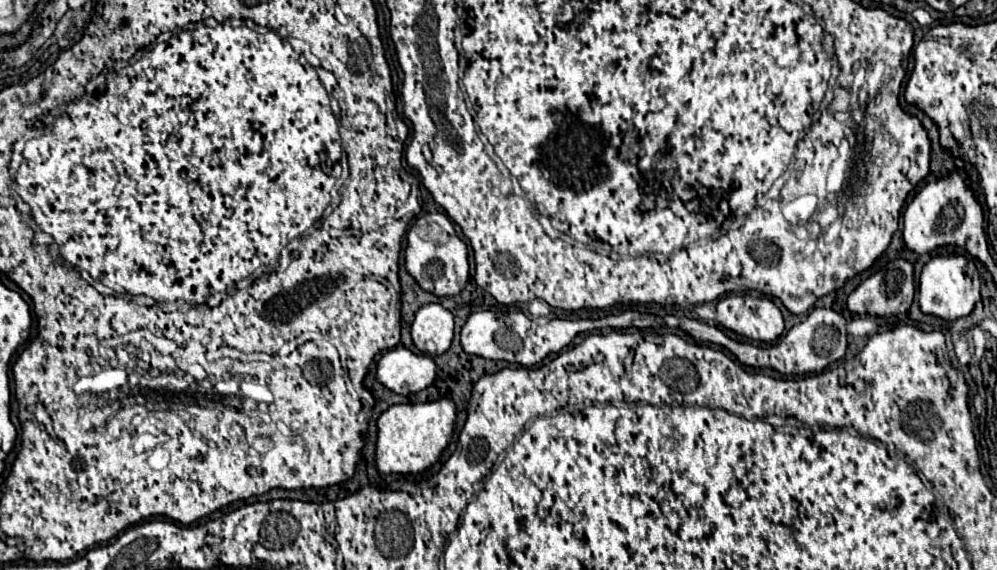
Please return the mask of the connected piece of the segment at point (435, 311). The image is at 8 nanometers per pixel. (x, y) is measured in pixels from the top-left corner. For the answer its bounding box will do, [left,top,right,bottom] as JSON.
[411,303,453,355]

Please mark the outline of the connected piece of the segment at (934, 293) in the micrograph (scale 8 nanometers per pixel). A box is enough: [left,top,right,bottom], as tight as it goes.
[919,255,981,321]

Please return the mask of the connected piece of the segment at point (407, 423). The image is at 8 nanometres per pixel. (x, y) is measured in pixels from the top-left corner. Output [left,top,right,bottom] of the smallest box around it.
[375,399,455,473]

